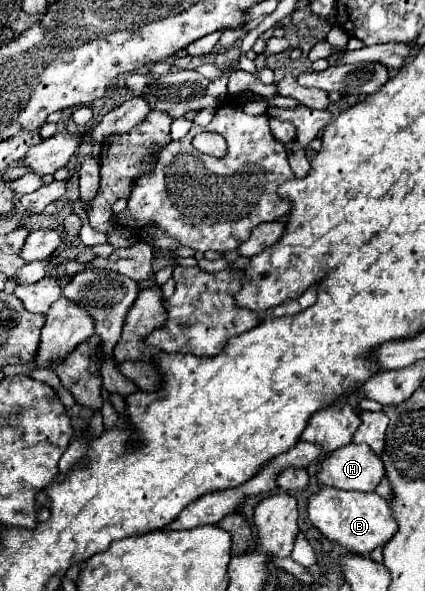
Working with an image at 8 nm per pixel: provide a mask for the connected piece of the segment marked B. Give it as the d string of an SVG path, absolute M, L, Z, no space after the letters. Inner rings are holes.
M322 486L308 500L308 520L328 538L356 554L370 554L376 546L386 544L398 530L392 508L376 492L346 492L334 486Z

